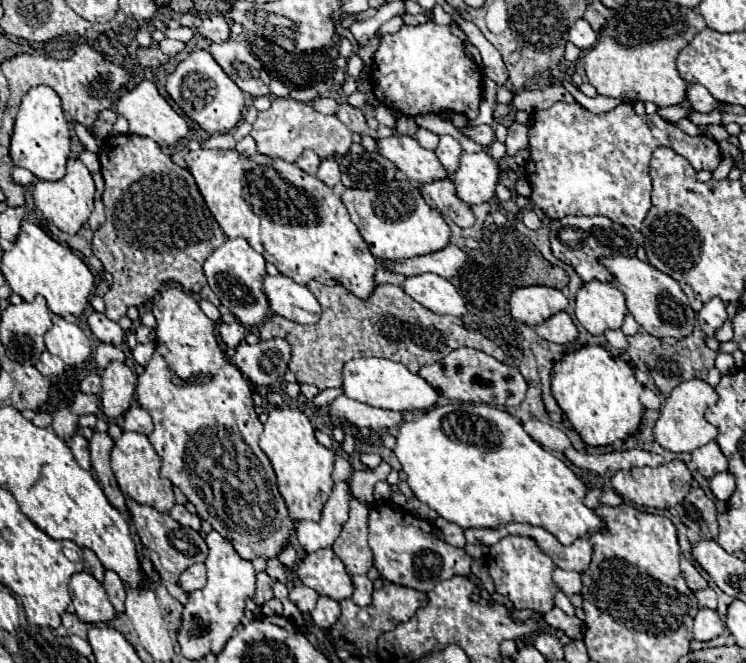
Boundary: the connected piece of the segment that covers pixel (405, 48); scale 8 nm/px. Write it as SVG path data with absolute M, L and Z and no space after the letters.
M434 22L418 26L402 26L396 34L384 34L380 48L374 54L372 88L376 98L404 116L418 116L426 112L458 112L474 120L482 98L482 76L464 56L464 44L450 28Z

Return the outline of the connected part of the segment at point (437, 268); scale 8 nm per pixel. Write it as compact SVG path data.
M448 244L444 250L438 252L430 252L424 256L416 256L410 260L398 260L396 262L396 272L404 274L404 276L416 276L416 274L438 274L442 278L452 278L458 274L458 270L466 264L468 254L466 250Z

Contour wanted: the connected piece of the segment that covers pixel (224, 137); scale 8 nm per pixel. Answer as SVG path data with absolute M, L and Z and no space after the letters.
M216 134L216 136L210 136L202 146L204 146L204 148L228 150L228 148L234 148L234 146L236 146L236 140L234 140L230 134Z

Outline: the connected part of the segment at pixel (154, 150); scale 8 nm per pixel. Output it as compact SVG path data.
M112 134L104 138L98 156L106 182L106 190L102 194L102 202L106 206L106 224L94 232L92 252L114 276L114 286L104 294L106 316L118 322L122 316L126 316L130 306L142 308L168 282L176 282L186 292L196 296L206 286L202 264L226 240L226 236L198 192L194 176L186 168L174 164L170 156L166 156L160 146L146 136Z

